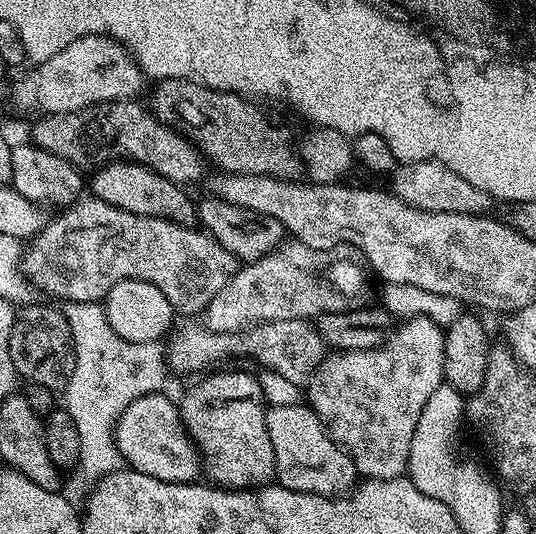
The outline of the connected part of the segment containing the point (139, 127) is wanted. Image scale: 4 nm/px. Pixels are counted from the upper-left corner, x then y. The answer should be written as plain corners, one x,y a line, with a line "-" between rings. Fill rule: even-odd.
114,100
113,102
101,102
79,112
62,112
52,116
40,115
39,120
31,128
30,143
37,145
41,150
49,150
49,154
57,154
57,158
65,158
82,170
91,174
105,167
107,164
116,164
118,160
129,160
133,164
140,164
146,168
152,168
161,178
172,180
180,186
191,186
194,180
203,176
203,171
209,168
208,161
199,153
194,144
190,144
177,130
165,126
151,112
150,107
139,105
135,100

